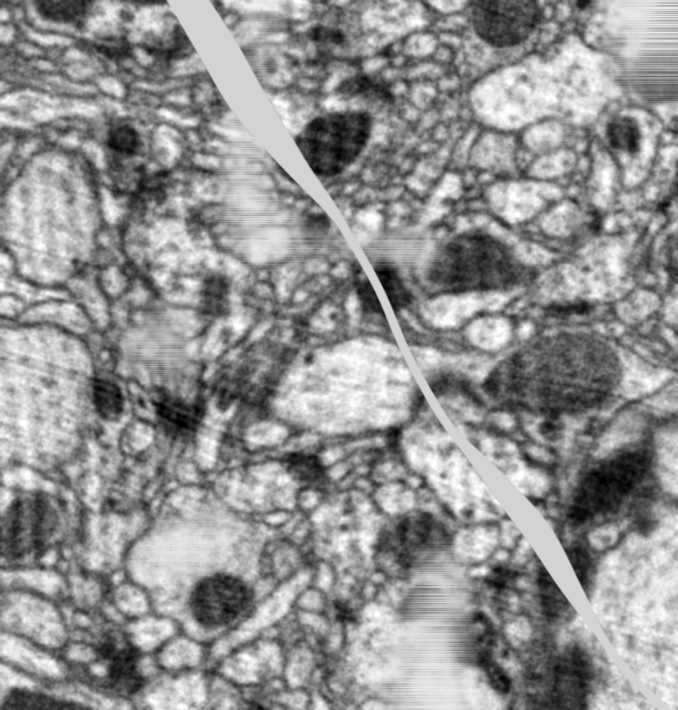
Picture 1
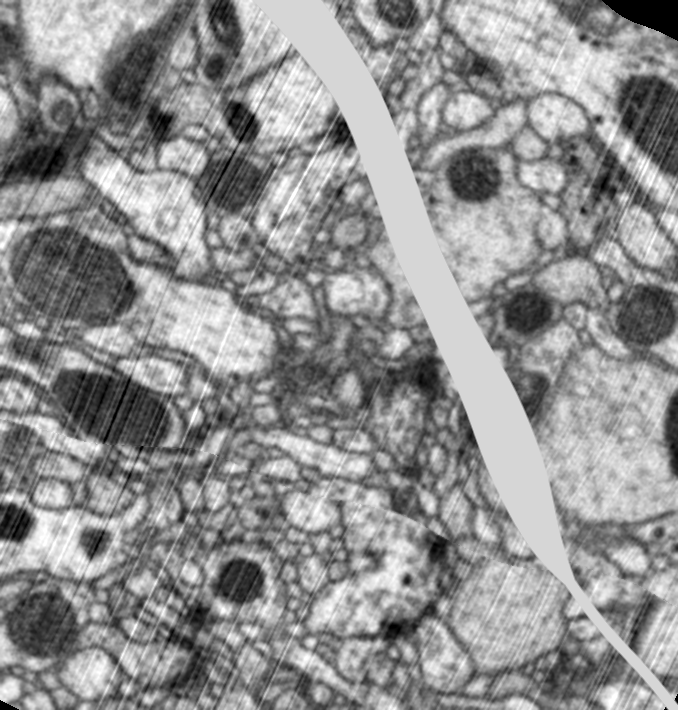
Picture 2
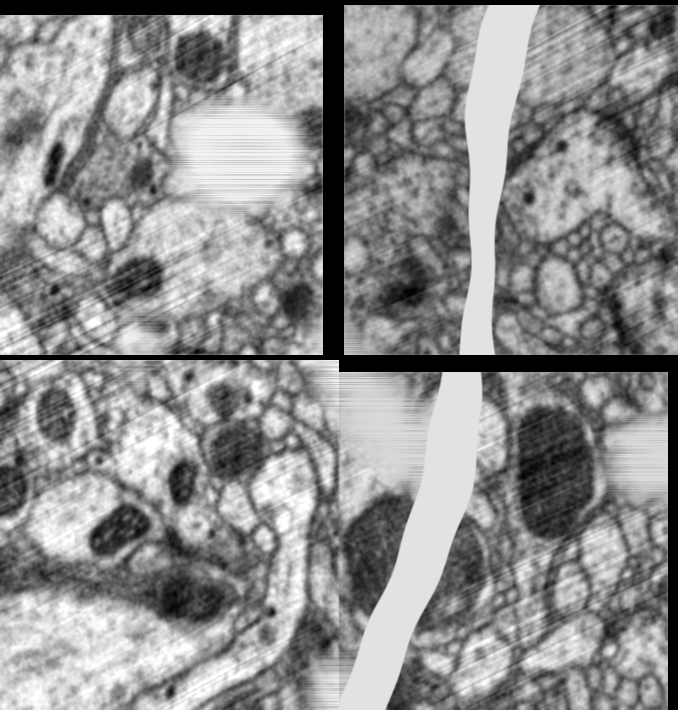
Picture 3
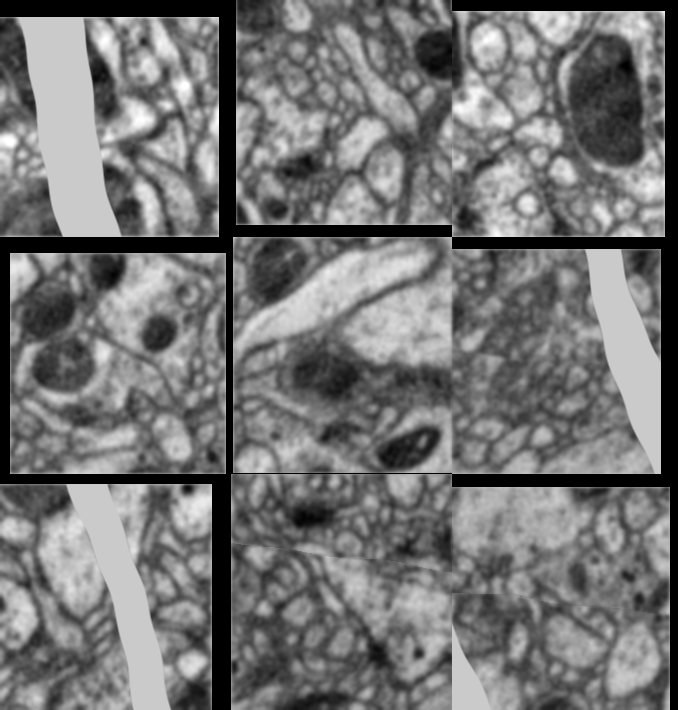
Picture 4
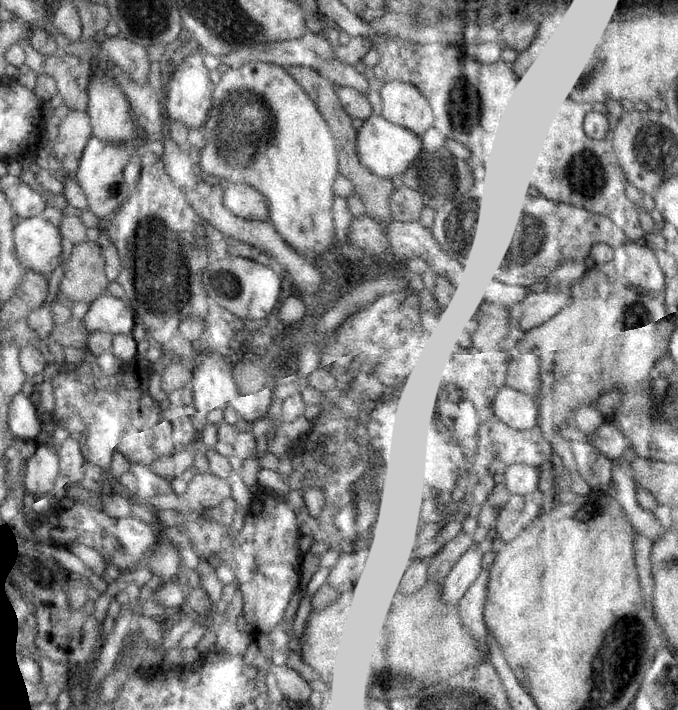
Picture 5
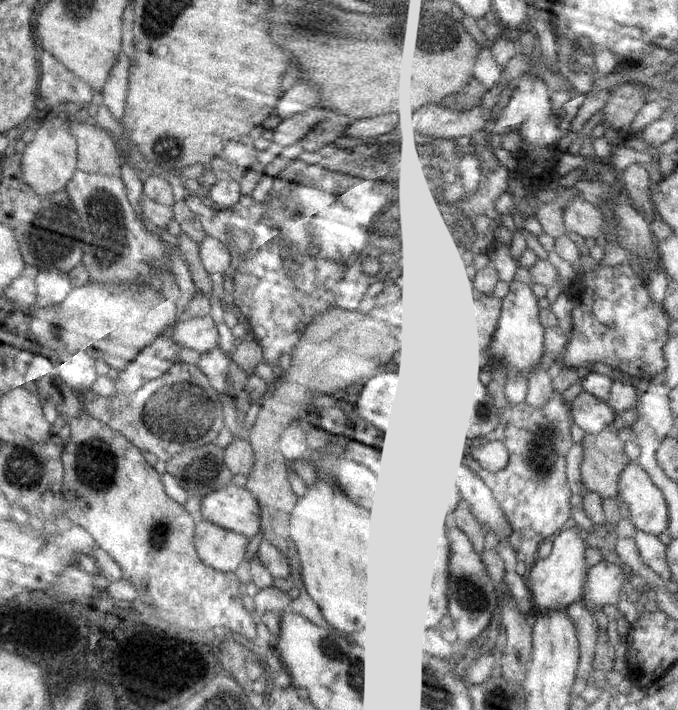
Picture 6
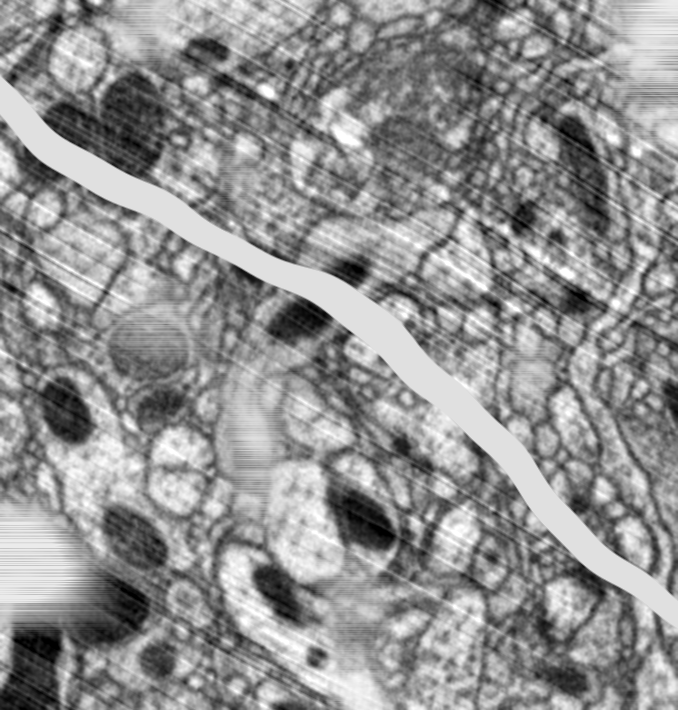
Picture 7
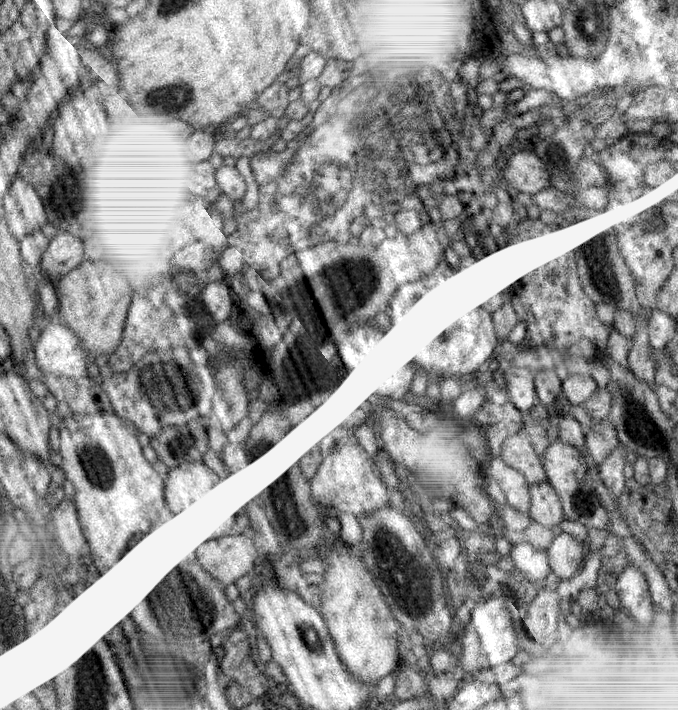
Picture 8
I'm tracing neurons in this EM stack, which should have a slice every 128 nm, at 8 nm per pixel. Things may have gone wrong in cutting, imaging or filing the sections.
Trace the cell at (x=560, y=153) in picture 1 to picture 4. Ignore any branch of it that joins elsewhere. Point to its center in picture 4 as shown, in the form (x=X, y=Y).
(x=524, y=47)

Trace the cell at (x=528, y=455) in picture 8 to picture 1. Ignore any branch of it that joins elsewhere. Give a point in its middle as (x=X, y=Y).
(x=497, y=152)

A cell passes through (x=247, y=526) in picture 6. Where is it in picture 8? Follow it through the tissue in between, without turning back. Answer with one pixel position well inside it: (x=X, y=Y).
(x=196, y=489)

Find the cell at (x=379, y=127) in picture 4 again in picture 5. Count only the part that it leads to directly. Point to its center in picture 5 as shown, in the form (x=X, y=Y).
(x=75, y=132)

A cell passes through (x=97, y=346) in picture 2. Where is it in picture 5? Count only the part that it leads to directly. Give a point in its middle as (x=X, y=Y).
(x=242, y=201)

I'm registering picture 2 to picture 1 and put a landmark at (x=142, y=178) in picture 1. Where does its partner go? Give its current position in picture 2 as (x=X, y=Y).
(x=388, y=636)

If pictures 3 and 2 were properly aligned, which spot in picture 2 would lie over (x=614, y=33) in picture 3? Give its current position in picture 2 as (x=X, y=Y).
(x=512, y=661)

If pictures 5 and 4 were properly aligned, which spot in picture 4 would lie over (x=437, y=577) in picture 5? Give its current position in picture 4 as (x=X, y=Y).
(x=508, y=453)

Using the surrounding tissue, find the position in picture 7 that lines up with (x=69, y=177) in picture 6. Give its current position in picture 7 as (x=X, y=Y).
(x=102, y=66)

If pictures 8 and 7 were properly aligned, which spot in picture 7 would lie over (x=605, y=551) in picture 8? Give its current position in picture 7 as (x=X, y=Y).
(x=600, y=487)

